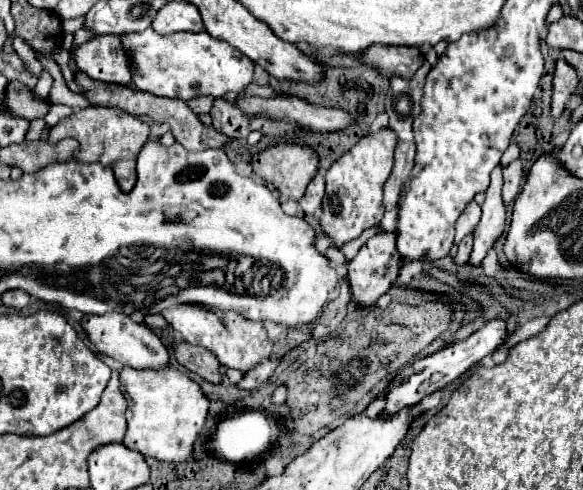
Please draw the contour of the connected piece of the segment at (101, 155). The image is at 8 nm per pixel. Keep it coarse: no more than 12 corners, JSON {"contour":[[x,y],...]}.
{"contour":[[88,106],[50,128],[76,138],[76,160],[110,166],[124,192],[148,124],[122,108]]}

